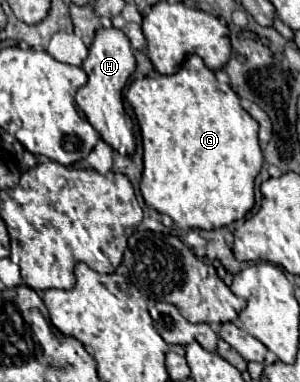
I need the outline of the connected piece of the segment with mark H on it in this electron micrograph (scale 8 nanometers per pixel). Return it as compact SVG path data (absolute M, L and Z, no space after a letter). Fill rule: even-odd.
M115 27L97 29L95 39L89 47L89 55L81 65L87 73L87 83L77 91L75 101L79 109L85 113L89 123L101 135L105 143L109 143L119 153L133 153L135 151L135 135L133 135L133 121L123 109L123 87L131 73L135 71L135 57L129 43L129 37Z

